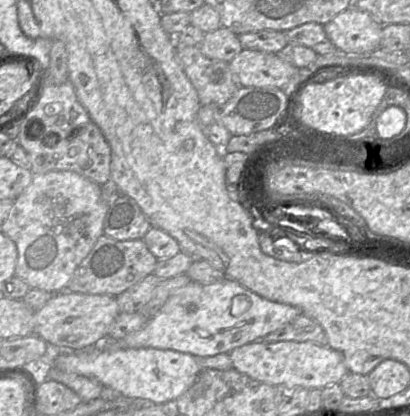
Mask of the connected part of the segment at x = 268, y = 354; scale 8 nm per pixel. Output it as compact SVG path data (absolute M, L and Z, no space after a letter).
M310 341L252 342L235 348L229 355L235 370L272 386L287 385L323 389L328 385L340 383L348 372L340 352L327 345Z

